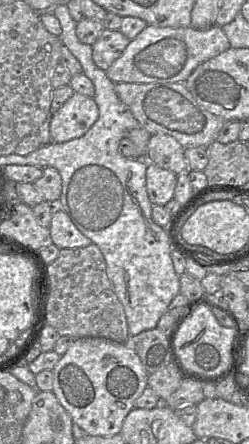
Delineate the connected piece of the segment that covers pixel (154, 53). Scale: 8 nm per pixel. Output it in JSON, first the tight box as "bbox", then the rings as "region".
{"bbox":[105,25,230,83],"region":[[[147,25],[130,40],[123,54],[105,71],[116,83],[176,83],[185,82],[201,63],[229,49],[230,43],[221,26],[207,28],[159,27]]]}

